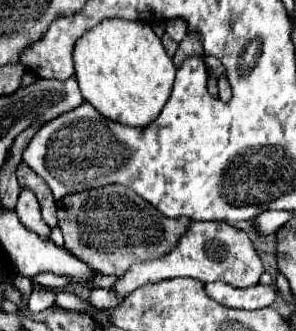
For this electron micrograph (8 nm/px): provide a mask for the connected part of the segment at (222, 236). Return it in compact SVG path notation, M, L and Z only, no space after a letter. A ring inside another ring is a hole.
M195 221L181 237L179 245L175 245L165 257L157 257L153 261L137 261L137 265L129 267L127 273L113 287L119 295L129 295L141 285L157 283L173 277L193 277L201 283L223 281L233 287L251 287L259 283L259 277L265 273L263 261L257 255L251 239L239 227L217 221Z

